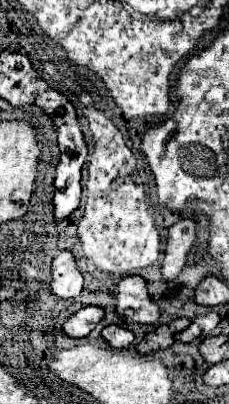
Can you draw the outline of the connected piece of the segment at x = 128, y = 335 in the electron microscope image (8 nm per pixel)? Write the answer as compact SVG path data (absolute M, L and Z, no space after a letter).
M111 324L111 326L105 326L101 330L101 336L103 340L111 346L111 348L117 348L117 350L123 350L127 346L131 346L131 342L135 340L133 332L123 328L123 326L117 326L117 324Z

